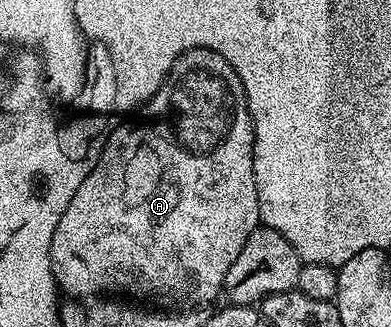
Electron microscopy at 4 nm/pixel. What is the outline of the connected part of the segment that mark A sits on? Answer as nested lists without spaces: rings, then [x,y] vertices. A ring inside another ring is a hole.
[[[200,47],[200,48],[199,48],[199,49],[191,49],[191,50],[190,50],[190,51],[189,51],[189,52],[187,52],[187,53],[186,53],[186,54],[184,54],[184,55],[180,55],[180,56],[179,56],[179,58],[178,58],[178,59],[176,59],[176,61],[175,61],[175,62],[174,62],[174,63],[173,63],[173,70],[172,70],[172,71],[170,71],[170,72],[169,72],[169,78],[168,78],[168,79],[166,79],[166,80],[165,80],[165,82],[164,82],[164,83],[162,83],[162,84],[161,84],[161,88],[160,88],[160,89],[159,89],[159,90],[158,90],[158,91],[157,91],[157,92],[155,92],[155,94],[154,94],[154,95],[153,95],[153,96],[151,96],[151,98],[149,98],[149,99],[148,99],[148,101],[146,101],[146,103],[145,103],[145,104],[143,104],[143,106],[142,106],[142,107],[141,107],[141,108],[140,108],[140,111],[139,111],[139,114],[138,114],[138,115],[137,115],[137,116],[136,116],[136,118],[137,118],[137,117],[138,117],[138,119],[137,119],[137,120],[135,120],[135,121],[134,121],[134,123],[129,123],[129,122],[130,122],[130,121],[125,121],[125,122],[122,122],[122,123],[121,123],[121,124],[120,124],[120,125],[118,125],[118,126],[116,126],[116,127],[114,127],[114,129],[113,129],[113,132],[111,132],[111,134],[109,134],[109,139],[108,139],[108,141],[107,141],[107,142],[105,142],[105,148],[104,148],[104,149],[103,149],[103,153],[102,153],[102,154],[101,154],[101,156],[100,156],[100,157],[99,157],[99,161],[98,161],[98,162],[97,162],[97,164],[96,164],[96,165],[95,165],[95,169],[91,169],[91,173],[87,173],[87,177],[83,177],[83,185],[79,185],[79,189],[75,189],[75,197],[71,197],[71,205],[67,205],[67,213],[63,213],[63,217],[59,217],[59,225],[58,225],[58,226],[57,226],[57,228],[56,228],[56,229],[55,229],[55,237],[51,237],[51,249],[50,249],[50,250],[49,250],[49,256],[50,256],[50,257],[51,257],[51,265],[52,265],[52,266],[53,266],[53,280],[55,280],[55,281],[56,281],[56,283],[57,283],[57,285],[58,285],[58,288],[60,288],[60,290],[61,290],[61,291],[62,291],[62,292],[64,292],[64,294],[65,294],[65,291],[66,291],[66,293],[67,293],[67,294],[69,294],[69,295],[66,295],[66,296],[69,296],[69,297],[72,297],[72,298],[73,298],[73,299],[74,299],[74,300],[77,300],[77,301],[89,301],[89,300],[92,300],[92,299],[93,299],[93,298],[94,298],[94,297],[129,297],[129,296],[125,296],[125,295],[150,295],[150,297],[151,297],[151,298],[153,298],[153,299],[154,299],[154,301],[155,301],[155,302],[157,302],[157,303],[154,303],[154,304],[157,304],[157,305],[160,305],[160,306],[161,306],[161,307],[162,307],[162,308],[165,308],[165,309],[169,309],[169,308],[172,308],[172,307],[173,307],[173,306],[174,306],[174,305],[184,305],[184,306],[185,306],[185,307],[186,307],[186,308],[189,308],[189,309],[193,309],[193,308],[196,308],[196,307],[197,307],[197,306],[198,306],[198,305],[205,305],[205,304],[201,304],[201,303],[209,303],[209,302],[211,302],[211,301],[212,301],[212,299],[213,299],[213,298],[215,298],[215,297],[216,297],[216,295],[217,295],[217,294],[218,294],[218,295],[219,295],[219,296],[220,296],[220,295],[221,295],[221,294],[222,294],[222,291],[223,291],[223,288],[224,288],[224,286],[225,286],[225,278],[226,278],[226,277],[227,277],[227,269],[228,269],[228,268],[229,268],[229,263],[230,263],[230,262],[231,262],[231,261],[235,261],[235,257],[239,257],[239,252],[241,252],[241,250],[242,250],[242,249],[243,249],[243,245],[244,245],[244,244],[245,244],[245,239],[246,239],[246,237],[248,237],[248,236],[249,236],[249,235],[250,235],[250,234],[251,234],[251,233],[252,233],[252,231],[253,231],[253,229],[254,229],[254,226],[255,226],[255,225],[257,225],[257,224],[260,224],[260,223],[261,223],[261,214],[260,214],[260,213],[259,213],[259,193],[258,193],[258,192],[257,192],[257,191],[254,191],[254,189],[253,189],[253,122],[252,122],[252,121],[251,121],[251,113],[250,113],[250,112],[249,112],[249,110],[248,110],[248,109],[247,109],[247,99],[246,99],[246,97],[245,97],[245,87],[244,87],[244,86],[243,86],[243,85],[242,85],[242,83],[241,83],[241,82],[240,82],[240,81],[239,81],[239,77],[238,77],[238,76],[237,76],[237,74],[236,74],[236,73],[235,73],[235,69],[231,69],[231,65],[230,65],[230,64],[229,64],[229,62],[227,62],[227,60],[225,60],[225,59],[224,59],[224,57],[223,57],[223,56],[222,56],[222,55],[221,55],[221,54],[219,54],[219,53],[218,53],[218,51],[212,51],[212,50],[211,50],[211,49],[207,49],[207,48],[206,48],[206,47]]]

